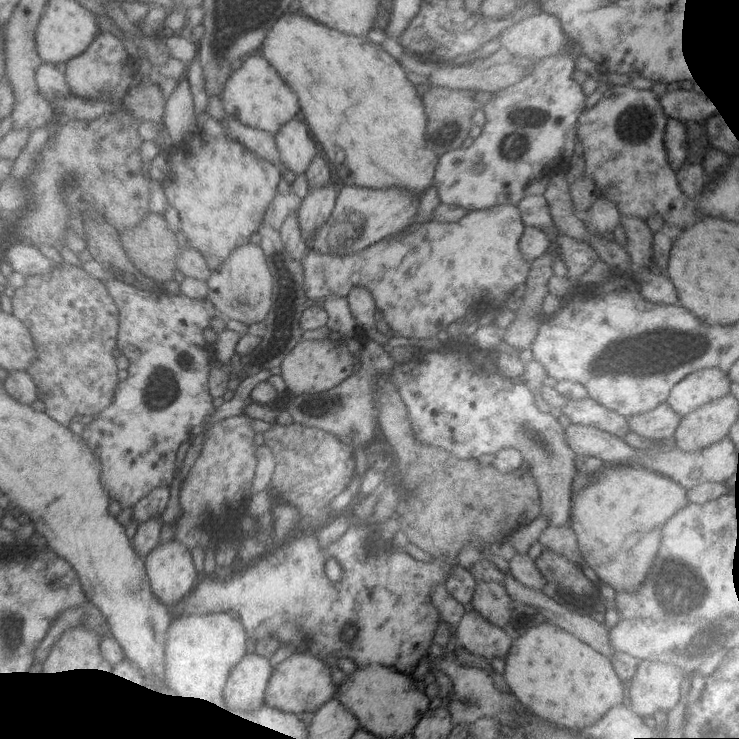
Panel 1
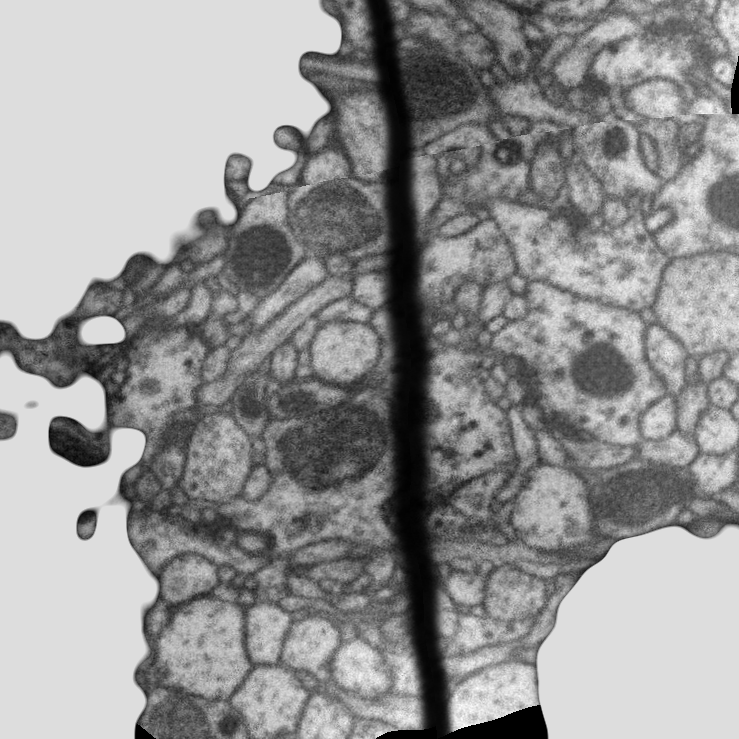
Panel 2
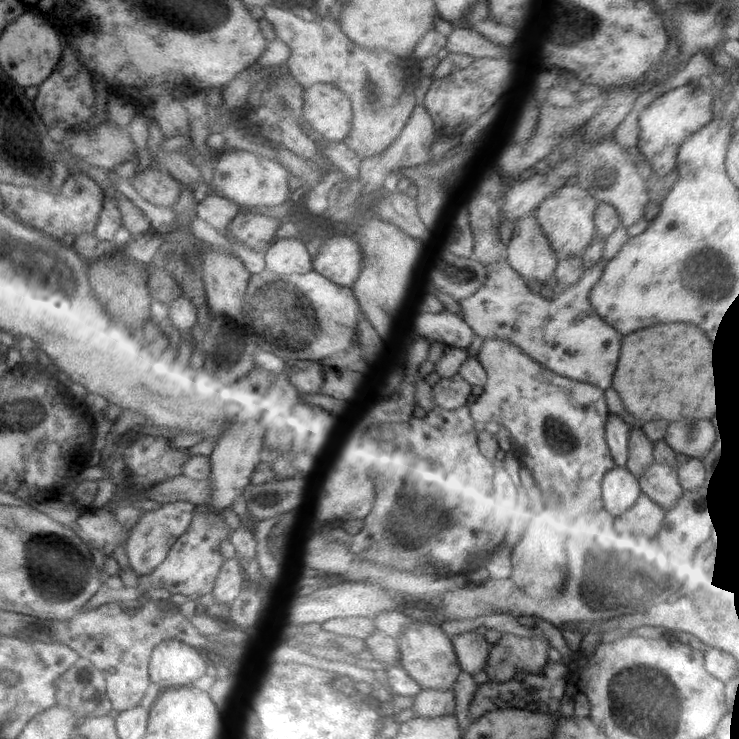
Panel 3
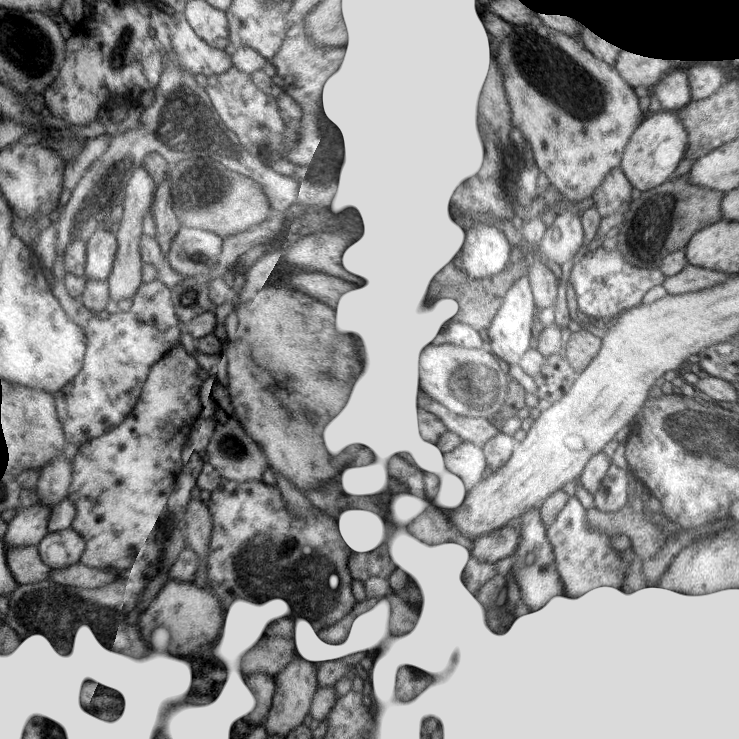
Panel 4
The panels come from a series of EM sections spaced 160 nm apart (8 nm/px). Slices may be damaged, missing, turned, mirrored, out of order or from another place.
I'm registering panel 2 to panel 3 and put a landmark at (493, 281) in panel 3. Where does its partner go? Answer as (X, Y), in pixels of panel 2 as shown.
(543, 194)

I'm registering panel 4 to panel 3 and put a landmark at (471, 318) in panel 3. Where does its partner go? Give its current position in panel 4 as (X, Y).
(186, 340)

